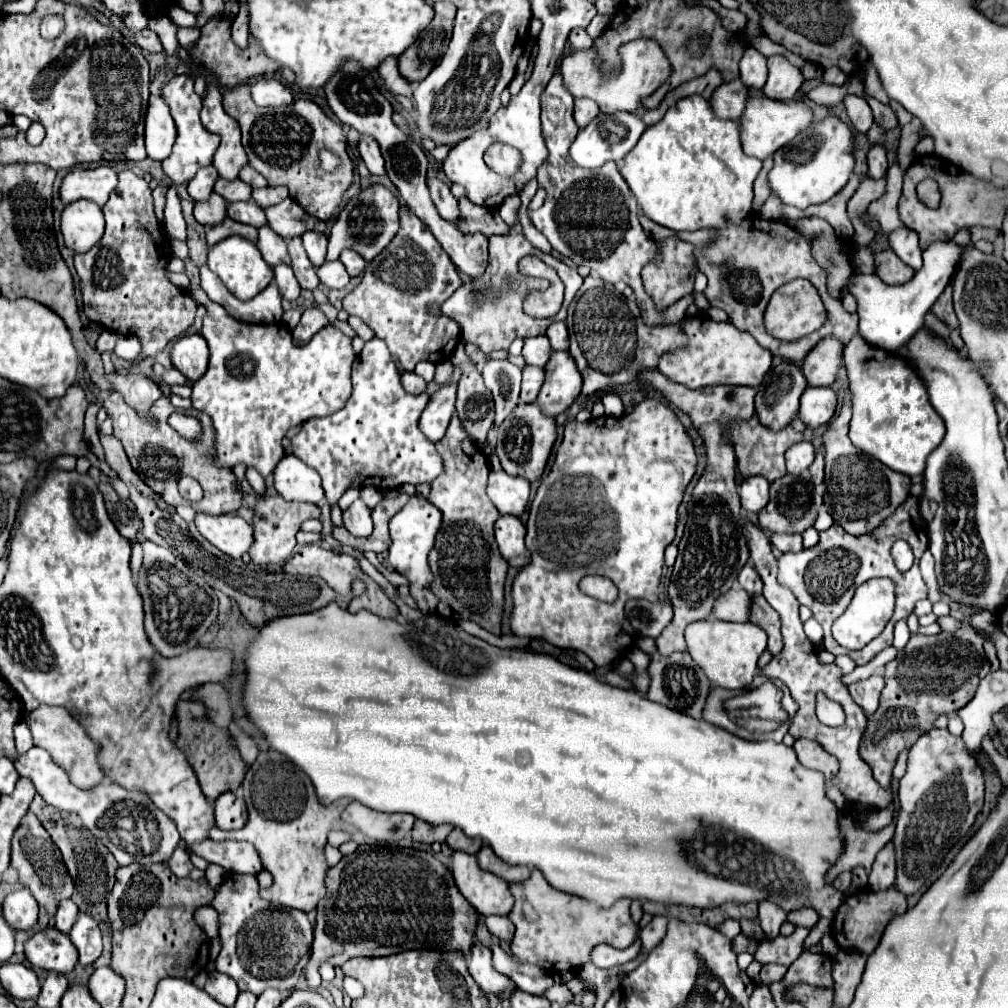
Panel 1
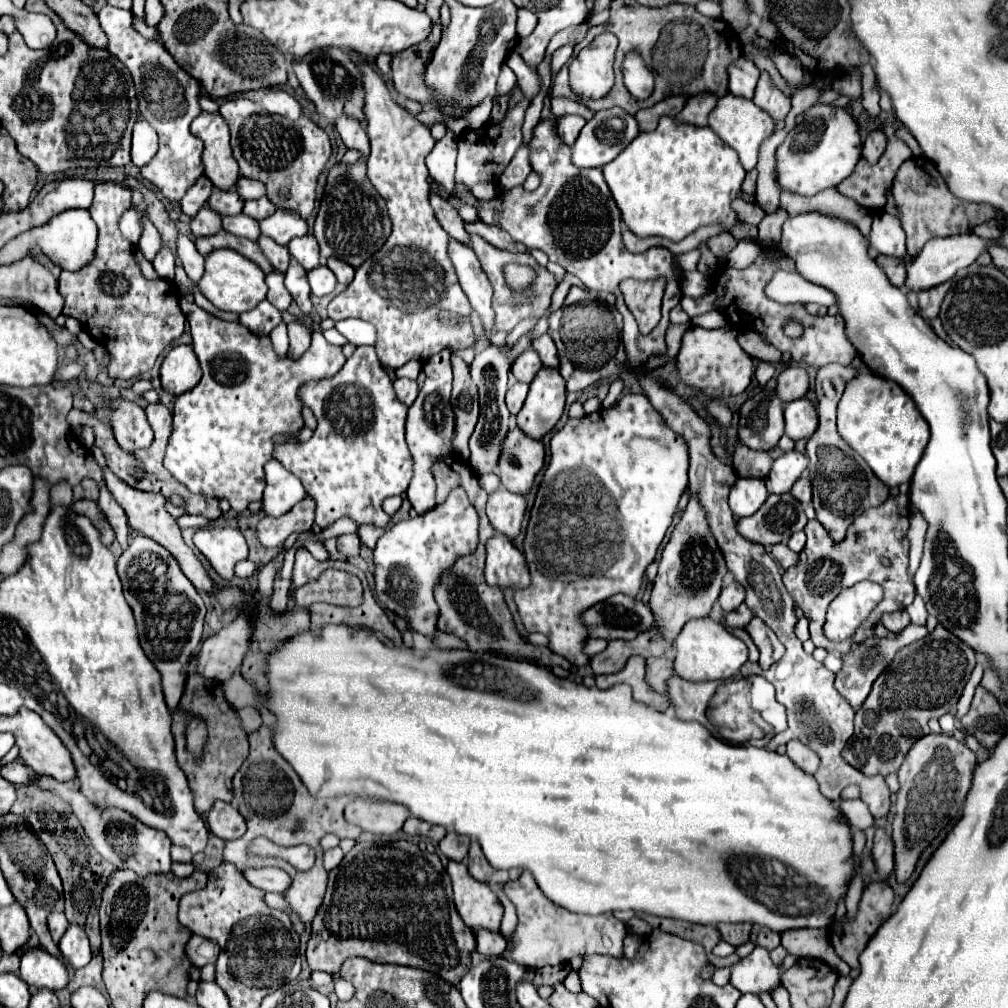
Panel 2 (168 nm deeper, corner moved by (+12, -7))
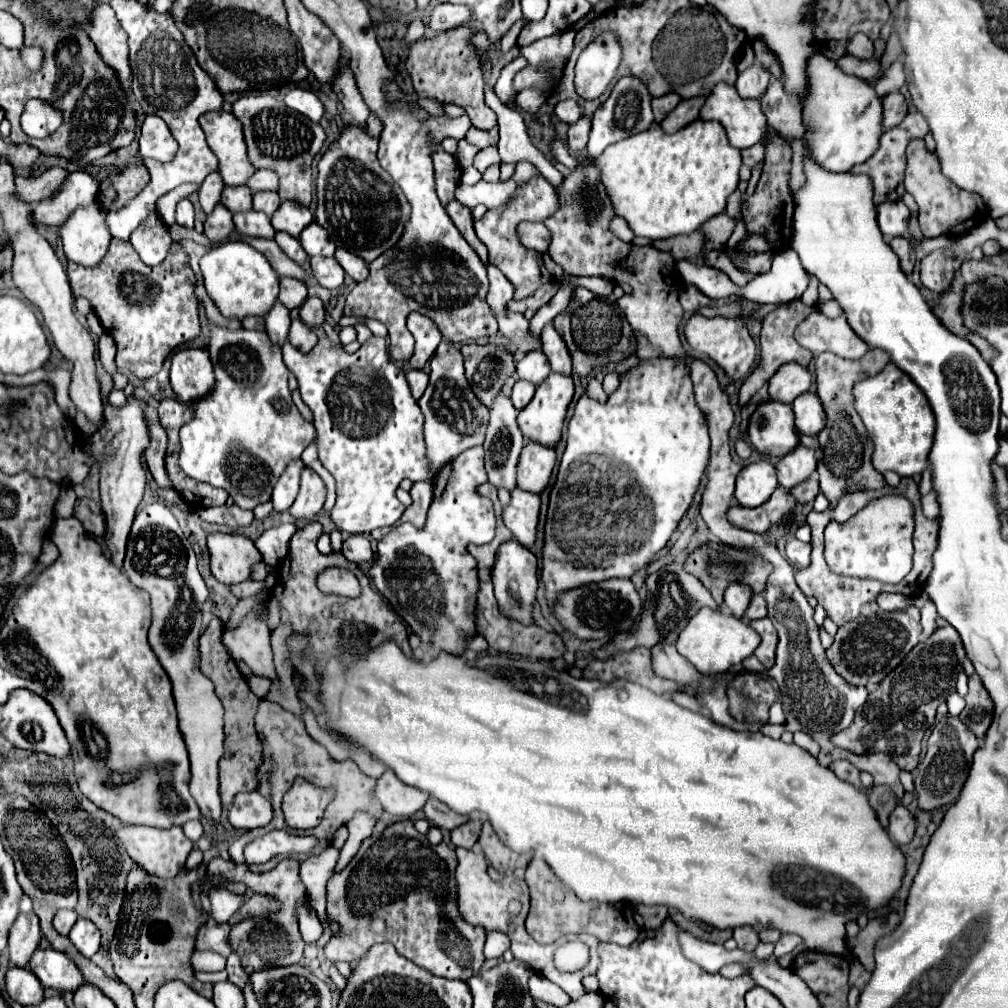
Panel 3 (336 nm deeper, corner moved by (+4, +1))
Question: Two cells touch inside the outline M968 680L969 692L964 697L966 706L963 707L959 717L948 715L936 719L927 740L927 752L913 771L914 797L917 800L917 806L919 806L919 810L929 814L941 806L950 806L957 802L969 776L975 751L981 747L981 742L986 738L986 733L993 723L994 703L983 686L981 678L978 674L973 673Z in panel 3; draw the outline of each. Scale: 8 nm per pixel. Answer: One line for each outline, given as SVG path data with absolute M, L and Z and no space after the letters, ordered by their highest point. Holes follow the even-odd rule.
M973 673L968 680L969 692L964 697L966 706L960 712L959 720L975 733L978 741L983 742L993 723L994 703L978 674Z
M948 715L938 717L932 732L927 740L927 752L918 762L913 771L914 797L917 800L919 810L929 814L941 808L957 802L961 790L969 776L975 751L981 747L975 733L965 726L959 717Z

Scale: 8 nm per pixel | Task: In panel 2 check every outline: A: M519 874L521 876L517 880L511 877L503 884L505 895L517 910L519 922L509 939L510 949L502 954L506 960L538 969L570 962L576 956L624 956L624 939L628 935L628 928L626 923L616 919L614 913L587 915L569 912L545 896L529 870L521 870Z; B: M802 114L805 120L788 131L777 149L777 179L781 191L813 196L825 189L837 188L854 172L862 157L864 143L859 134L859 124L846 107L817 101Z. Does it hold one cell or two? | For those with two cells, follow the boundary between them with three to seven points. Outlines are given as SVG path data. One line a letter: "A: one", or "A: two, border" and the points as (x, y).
A: one
B: one

